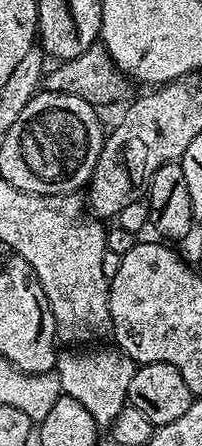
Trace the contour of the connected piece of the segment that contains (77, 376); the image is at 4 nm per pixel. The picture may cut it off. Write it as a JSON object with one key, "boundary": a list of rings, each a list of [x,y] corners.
{"boundary":[[[95,345],[90,349],[60,350],[55,360],[55,371],[63,386],[63,394],[81,401],[81,405],[85,405],[85,409],[93,413],[95,423],[99,424],[100,428],[107,429],[128,404],[129,381],[133,381],[137,364],[125,352],[114,346],[103,346],[107,345]]]}

